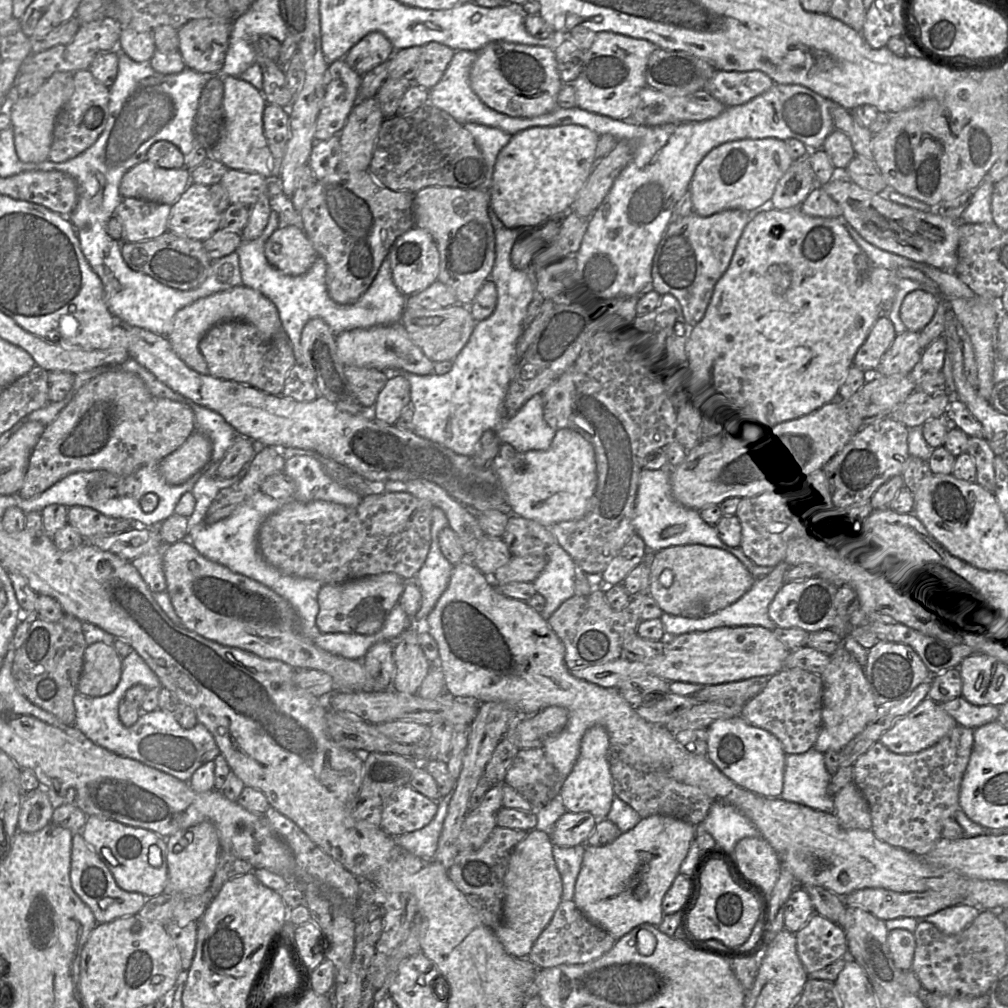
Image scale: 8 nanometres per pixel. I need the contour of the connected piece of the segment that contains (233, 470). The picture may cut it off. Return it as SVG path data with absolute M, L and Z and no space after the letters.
M237 435L223 459L219 462L217 476L227 479L236 476L255 455L254 442L245 436Z

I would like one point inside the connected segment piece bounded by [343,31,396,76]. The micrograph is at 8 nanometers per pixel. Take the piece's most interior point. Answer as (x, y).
(374, 48)

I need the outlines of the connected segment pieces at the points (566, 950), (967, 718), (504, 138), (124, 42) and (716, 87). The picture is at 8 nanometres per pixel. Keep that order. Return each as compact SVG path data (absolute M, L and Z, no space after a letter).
M573 900L561 901L551 921L535 941L527 958L540 969L583 964L604 955L615 942L616 939L609 932L586 918Z
M962 696L940 704L956 720L957 724L972 729L997 721L1000 712L999 706L977 706Z
M474 122L464 126L473 135L484 155L487 163L487 186L489 187L498 154L508 144L512 136L501 129Z
M124 28L120 32L119 45L113 51L122 52L133 61L142 63L150 62L155 50L153 32Z
M716 70L703 89L725 107L731 107L743 105L765 93L773 83L769 76L757 70L745 72Z

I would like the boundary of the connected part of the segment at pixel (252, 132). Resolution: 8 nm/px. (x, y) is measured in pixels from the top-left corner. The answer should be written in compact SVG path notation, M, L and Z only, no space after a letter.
M232 76L223 77L223 88L223 129L217 143L208 151L208 157L221 162L229 169L246 173L257 173L267 180L277 180L271 178L271 156L263 131L263 112L267 103L262 91L257 90L240 77Z

